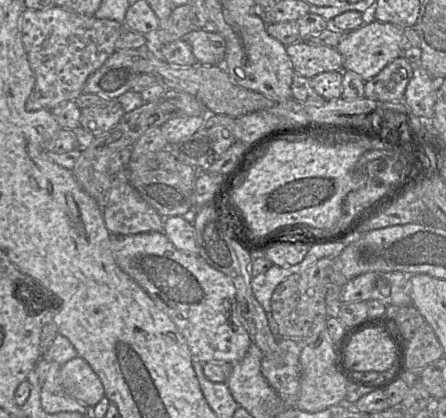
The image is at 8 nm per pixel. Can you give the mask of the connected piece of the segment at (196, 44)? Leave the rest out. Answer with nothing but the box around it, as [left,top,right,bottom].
[185,27,225,66]

